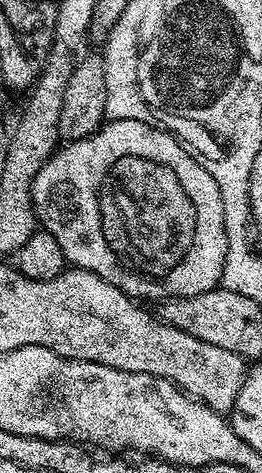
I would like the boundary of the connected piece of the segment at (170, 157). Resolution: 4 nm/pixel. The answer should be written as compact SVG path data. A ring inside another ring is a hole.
M109 120L89 137L68 141L64 147L54 152L51 159L39 170L33 183L33 208L37 212L38 225L59 242L66 261L72 267L99 274L99 278L111 282L130 298L141 302L164 302L170 298L194 296L216 288L221 283L223 262L227 254L227 238L230 233L226 232L223 222L223 198L219 194L219 186L215 186L215 178L211 178L211 174L207 174L207 170L203 170L203 166L199 166L199 162L195 162L195 158L191 158L187 150L183 150L183 146L173 135L153 124L138 120Z

